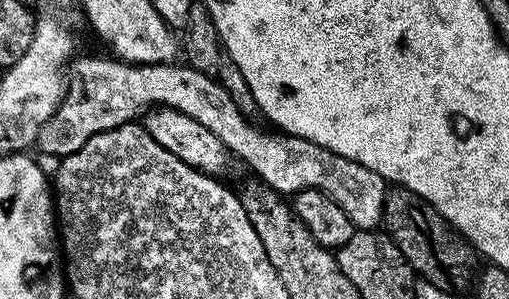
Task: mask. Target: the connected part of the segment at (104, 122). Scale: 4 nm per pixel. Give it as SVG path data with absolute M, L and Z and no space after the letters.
M109 56L104 57L89 58L82 64L81 82L68 87L64 101L38 132L36 149L41 149L45 154L54 154L57 160L66 158L68 154L79 152L79 148L83 148L91 136L134 121L138 117L136 114L147 109L150 102L153 106L183 112L183 116L201 121L203 128L211 128L211 133L223 140L234 159L242 158L257 173L254 175L278 194L292 196L300 190L318 190L335 200L343 212L347 212L354 227L372 230L382 225L387 183L371 172L371 168L365 168L355 160L347 160L306 138L294 138L281 132L268 134L252 126L249 123L252 121L227 96L222 97L221 115L218 118L203 117L195 107L173 98L173 94L181 93L189 102L204 100L207 76L198 70L180 70L177 64L134 66Z

